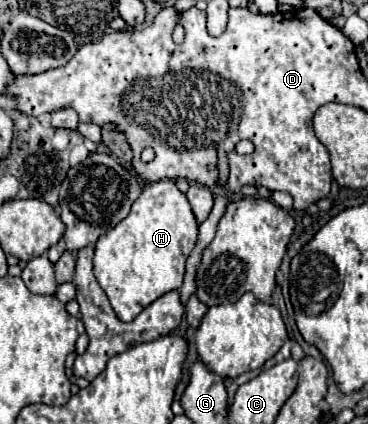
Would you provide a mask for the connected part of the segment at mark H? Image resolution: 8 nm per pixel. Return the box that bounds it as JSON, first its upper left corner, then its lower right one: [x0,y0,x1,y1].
[94,180,198,322]

